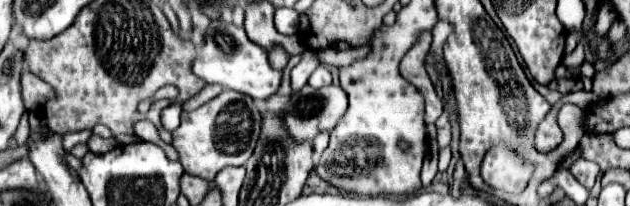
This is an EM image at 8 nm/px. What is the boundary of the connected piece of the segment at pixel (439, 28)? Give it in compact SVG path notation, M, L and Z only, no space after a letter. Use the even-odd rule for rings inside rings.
M439 19L439 21L433 25L433 29L431 29L431 33L433 33L431 53L433 53L435 59L441 61L441 63L443 63L443 53L441 53L441 49L443 49L443 43L445 43L445 39L449 37L451 31L453 31L453 25L451 25L449 21L443 21L443 19Z

